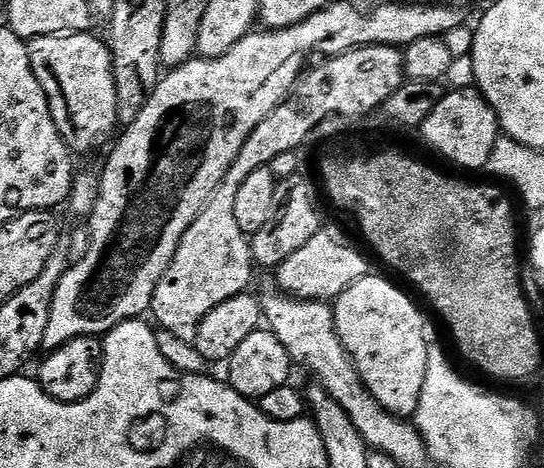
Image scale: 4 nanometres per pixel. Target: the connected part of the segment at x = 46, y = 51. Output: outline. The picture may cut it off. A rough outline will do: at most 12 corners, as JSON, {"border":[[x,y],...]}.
{"border":[[93,32],[28,41],[70,153],[119,128],[113,55]]}

